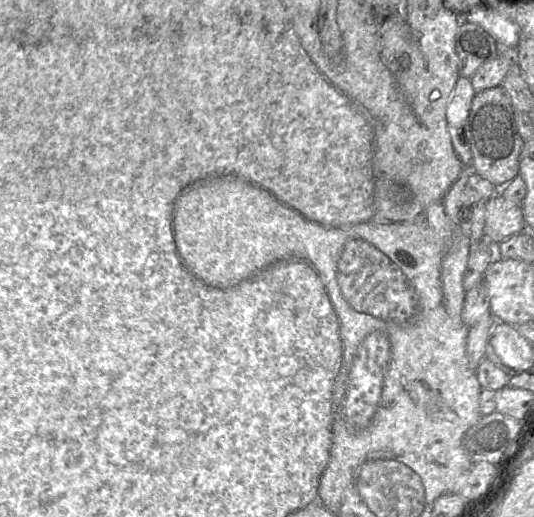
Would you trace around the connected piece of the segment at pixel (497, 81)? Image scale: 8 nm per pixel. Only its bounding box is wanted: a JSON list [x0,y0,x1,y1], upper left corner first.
[470,43,517,93]

